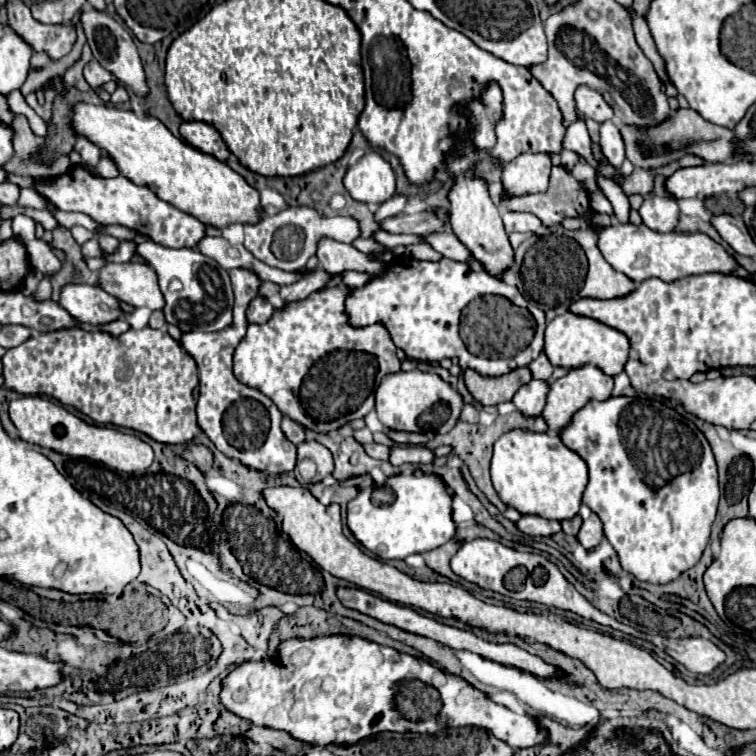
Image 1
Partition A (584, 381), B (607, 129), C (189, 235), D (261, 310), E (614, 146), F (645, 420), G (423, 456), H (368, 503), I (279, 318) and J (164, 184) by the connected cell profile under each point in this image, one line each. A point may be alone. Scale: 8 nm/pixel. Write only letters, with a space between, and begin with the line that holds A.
A
B E
C
D
F
G
H
I
J

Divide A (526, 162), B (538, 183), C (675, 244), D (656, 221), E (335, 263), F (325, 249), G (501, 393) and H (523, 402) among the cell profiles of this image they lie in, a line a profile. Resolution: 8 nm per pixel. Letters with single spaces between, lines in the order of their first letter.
A B
C
D
E F
G
H

